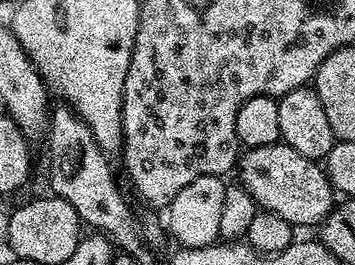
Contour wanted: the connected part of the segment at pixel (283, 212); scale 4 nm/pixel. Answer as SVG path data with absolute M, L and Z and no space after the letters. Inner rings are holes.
M277 142L270 146L258 146L257 148L247 149L238 160L239 183L256 200L257 205L263 211L278 214L278 218L286 218L293 226L300 224L319 225L328 216L334 207L334 189L328 181L327 171L317 161L306 158L298 154L289 144Z

